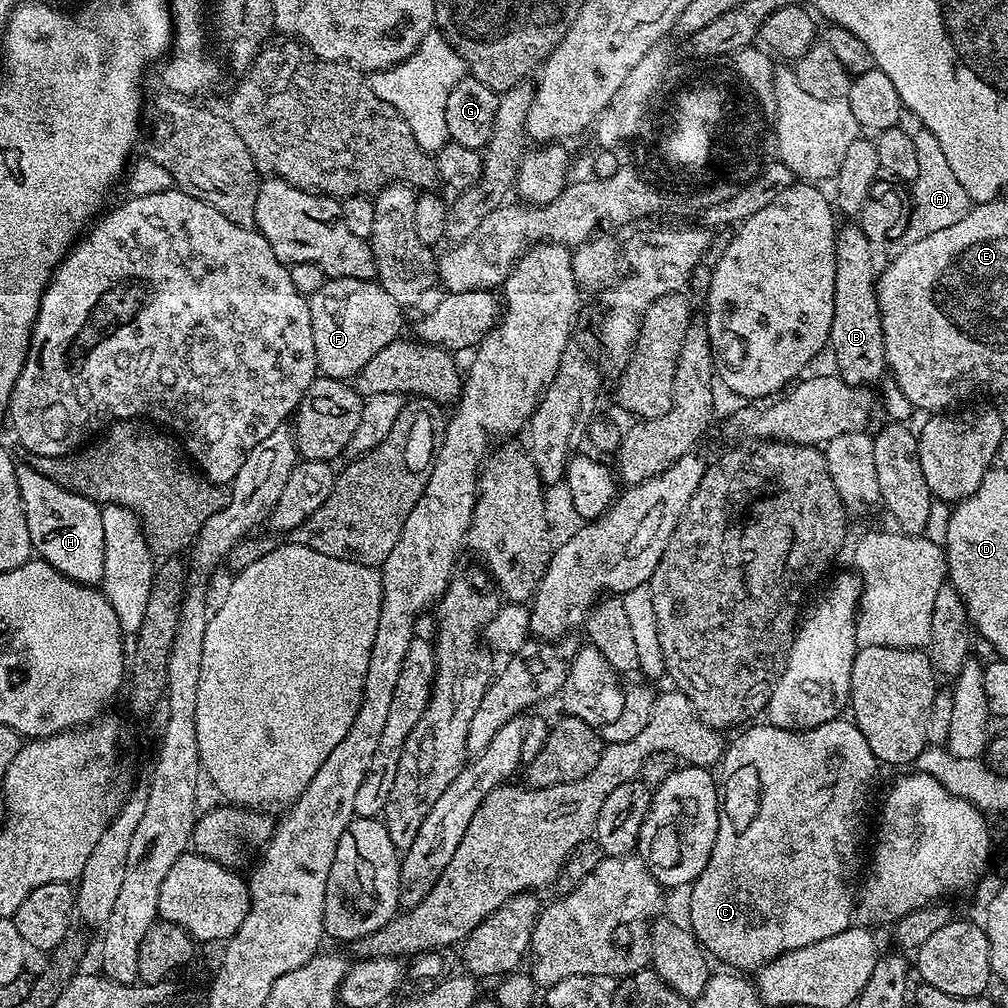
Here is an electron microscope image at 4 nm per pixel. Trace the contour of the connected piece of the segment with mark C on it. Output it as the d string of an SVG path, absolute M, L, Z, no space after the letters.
M837 718L826 722L822 726L814 726L813 728L806 728L803 730L793 730L791 728L775 728L774 725L767 722L761 724L753 723L753 728L745 727L740 737L736 741L729 743L724 749L722 757L722 769L724 768L724 780L722 776L722 799L720 802L720 829L714 838L714 850L710 850L710 858L706 862L706 866L702 870L702 874L697 880L692 881L690 891L692 897L688 900L688 916L692 919L690 923L690 931L697 940L700 941L705 953L717 956L720 960L725 960L727 967L732 970L739 970L744 974L752 974L764 967L764 965L777 960L779 956L784 956L788 952L798 950L802 946L810 946L814 942L822 942L822 938L830 938L834 934L842 934L842 930L846 930L853 923L852 920L852 904L854 908L854 888L852 892L852 879L856 876L856 867L860 864L860 819L864 816L864 783L875 774L878 769L878 761L876 755L870 750L870 746L866 746L866 738L862 738L862 730L858 730L858 726L851 719Z

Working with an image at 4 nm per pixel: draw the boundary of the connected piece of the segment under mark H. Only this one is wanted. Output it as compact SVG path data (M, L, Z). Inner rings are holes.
M27 466L17 467L16 477L26 514L26 526L30 530L30 542L35 555L45 560L50 566L54 566L54 570L58 570L65 578L76 584L99 585L104 579L104 535L102 534L102 514L98 505L76 492L68 492L62 486L58 486L58 482L50 482L50 478L38 474Z

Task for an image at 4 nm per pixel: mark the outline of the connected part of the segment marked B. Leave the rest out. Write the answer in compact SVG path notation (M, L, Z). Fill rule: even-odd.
M848 222L848 224L839 229L836 233L836 273L834 274L834 322L830 326L830 334L828 335L830 341L830 352L832 348L832 356L836 359L835 371L838 373L840 379L847 384L855 384L857 386L872 386L872 383L879 378L880 375L885 375L886 361L884 358L884 335L882 334L882 318L880 317L880 307L878 306L878 298L876 297L876 281L878 279L877 269L872 269L872 252L874 246L866 238L866 234L862 234L859 223Z

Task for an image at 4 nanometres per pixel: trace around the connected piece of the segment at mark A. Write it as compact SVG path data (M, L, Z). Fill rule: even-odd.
M924 127L912 137L914 150L918 150L918 178L910 181L910 199L912 213L904 231L904 244L913 244L934 230L946 230L946 226L954 226L962 218L966 218L970 201L962 182L954 178L954 170L950 170L950 162L946 162L946 154L942 154L942 146L930 129Z

